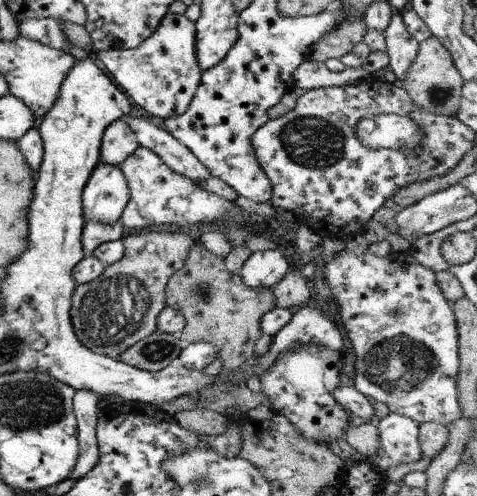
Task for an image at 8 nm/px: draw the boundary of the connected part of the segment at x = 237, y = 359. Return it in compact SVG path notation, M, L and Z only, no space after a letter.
M200 242L194 244L190 249L184 266L170 277L165 291L167 306L179 310L185 318L185 327L179 334L182 343L189 344L204 341L205 343L214 345L223 362L220 373L222 375L234 375L243 368L246 362L254 358L254 346L256 346L256 342L263 335L261 318L269 310L277 306L273 289L247 287L240 275L234 275L226 269L222 257L216 256L209 250L206 250Z

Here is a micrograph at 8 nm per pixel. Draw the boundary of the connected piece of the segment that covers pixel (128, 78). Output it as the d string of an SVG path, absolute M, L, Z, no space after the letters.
M168 11L158 28L136 48L98 51L94 56L132 102L166 120L184 114L200 86L203 72L196 58L196 31L191 20Z

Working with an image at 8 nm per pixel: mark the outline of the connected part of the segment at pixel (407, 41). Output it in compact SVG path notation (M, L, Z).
M400 13L391 14L390 22L383 32L386 39L386 54L389 56L389 66L397 76L398 82L402 82L408 68L417 55L418 42L408 32Z

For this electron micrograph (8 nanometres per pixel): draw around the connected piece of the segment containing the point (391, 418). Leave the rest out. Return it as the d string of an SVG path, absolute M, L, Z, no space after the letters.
M389 412L376 422L382 445L380 454L368 460L384 472L396 464L416 462L423 456L419 425L407 416Z

